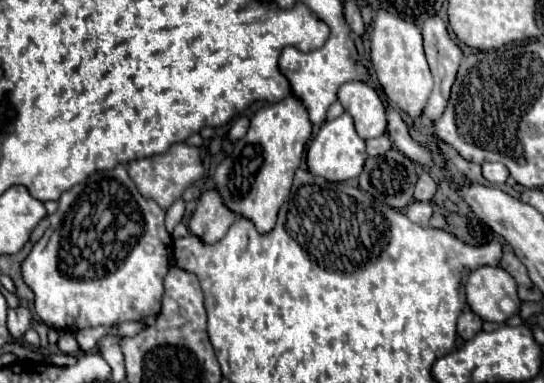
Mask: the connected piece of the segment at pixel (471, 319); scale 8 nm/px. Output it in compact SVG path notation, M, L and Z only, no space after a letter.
M465 309L457 321L457 335L467 341L467 339L473 339L479 331L481 331L481 325L483 321L469 309Z

